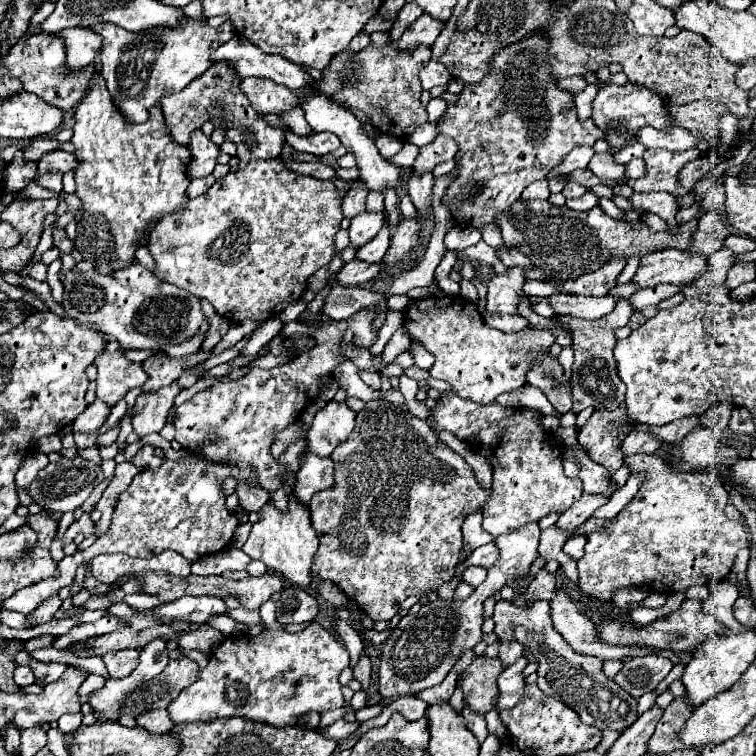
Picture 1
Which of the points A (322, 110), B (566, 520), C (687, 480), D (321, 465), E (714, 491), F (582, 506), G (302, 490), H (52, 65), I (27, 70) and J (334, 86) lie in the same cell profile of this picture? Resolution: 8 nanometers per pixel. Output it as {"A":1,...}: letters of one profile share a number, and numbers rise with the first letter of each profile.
{"A":1,"B":2,"C":3,"D":4,"E":3,"F":2,"G":4,"H":5,"I":5,"J":6}

